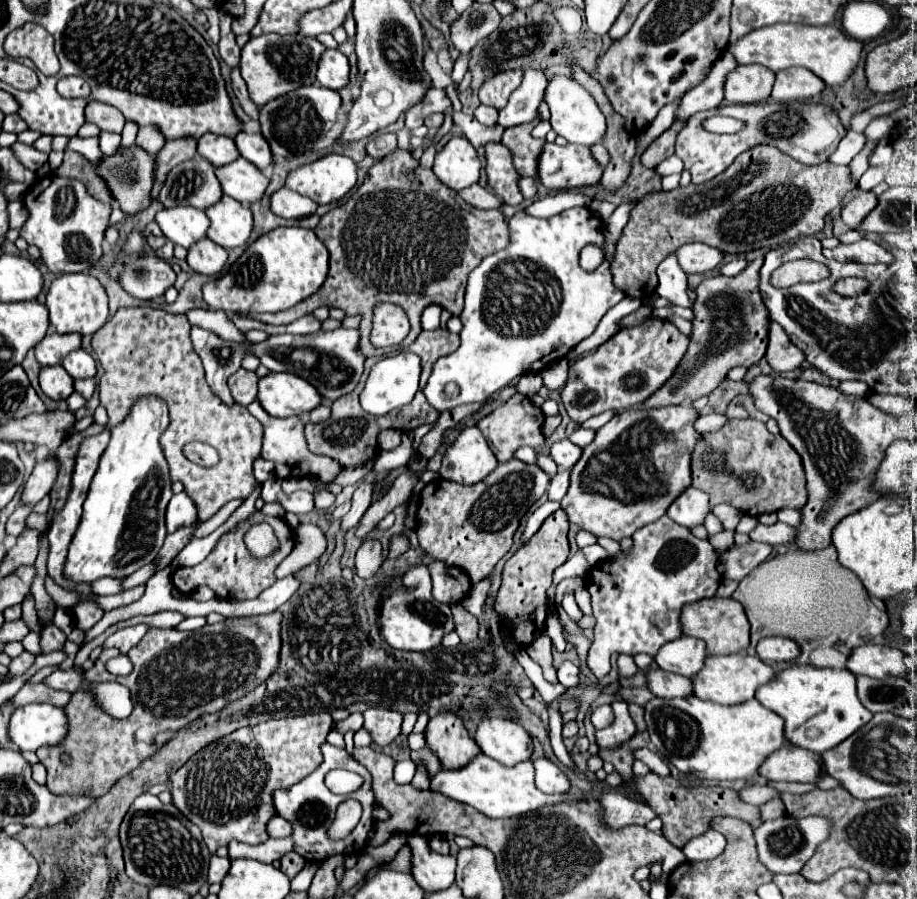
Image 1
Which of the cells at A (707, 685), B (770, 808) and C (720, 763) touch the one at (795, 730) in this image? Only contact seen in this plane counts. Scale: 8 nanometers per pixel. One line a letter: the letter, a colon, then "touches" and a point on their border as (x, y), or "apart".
A: touches (763, 684)
B: apart
C: touches (776, 714)

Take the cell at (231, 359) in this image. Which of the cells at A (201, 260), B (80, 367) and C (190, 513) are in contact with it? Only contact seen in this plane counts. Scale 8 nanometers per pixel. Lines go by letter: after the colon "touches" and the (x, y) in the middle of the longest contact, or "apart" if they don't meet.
A: apart
B: apart
C: apart

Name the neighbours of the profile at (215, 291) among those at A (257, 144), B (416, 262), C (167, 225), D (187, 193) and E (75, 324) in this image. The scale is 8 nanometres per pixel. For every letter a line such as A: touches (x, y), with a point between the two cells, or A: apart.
A: apart
B: touches (328, 258)
C: apart
D: apart
E: apart

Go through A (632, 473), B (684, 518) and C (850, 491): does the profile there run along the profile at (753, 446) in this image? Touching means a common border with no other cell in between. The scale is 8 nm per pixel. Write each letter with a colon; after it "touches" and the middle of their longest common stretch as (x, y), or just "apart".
A: touches (690, 459)
B: touches (704, 492)
C: touches (802, 467)

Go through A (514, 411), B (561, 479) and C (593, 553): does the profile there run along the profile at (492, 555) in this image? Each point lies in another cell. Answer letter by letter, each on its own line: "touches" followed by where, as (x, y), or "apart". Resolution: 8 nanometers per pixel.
A: touches (505, 460)
B: touches (548, 484)
C: apart

